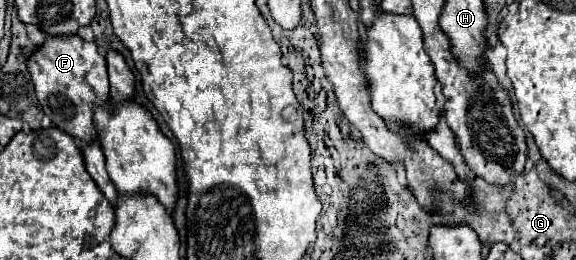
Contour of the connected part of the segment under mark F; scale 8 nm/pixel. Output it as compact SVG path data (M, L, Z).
M76 34L48 36L46 42L32 52L26 66L36 88L36 98L54 126L86 144L92 142L96 138L92 108L108 100L108 74L100 48Z

